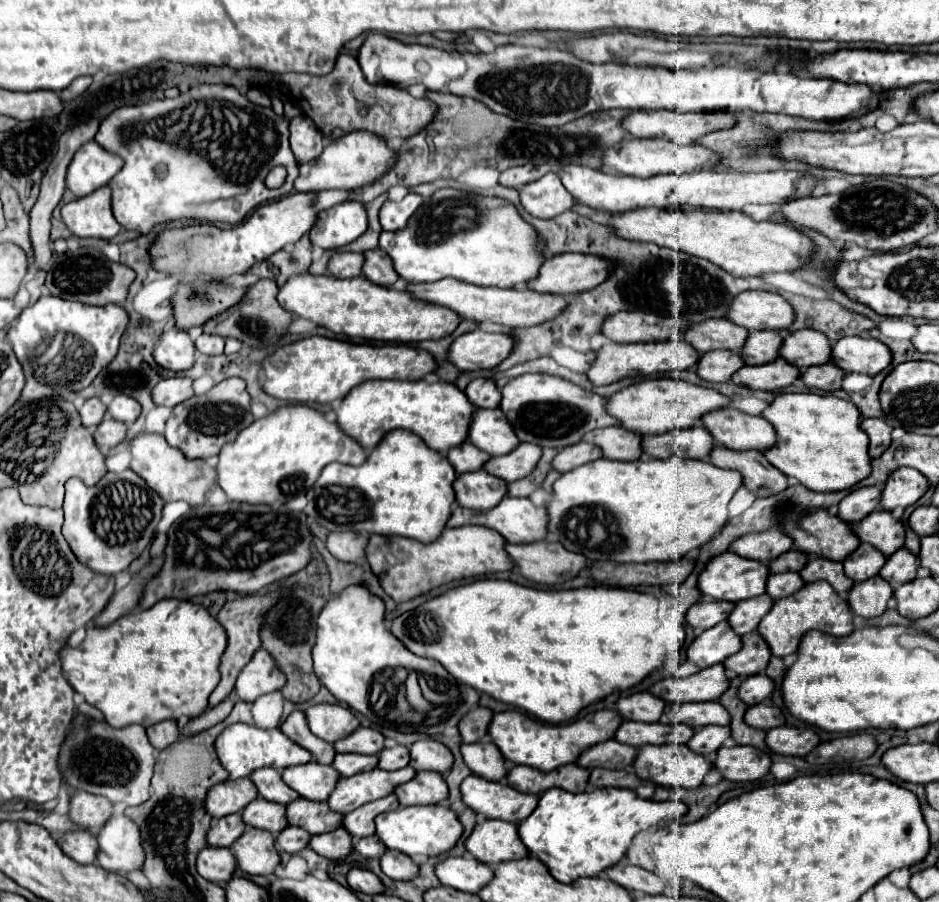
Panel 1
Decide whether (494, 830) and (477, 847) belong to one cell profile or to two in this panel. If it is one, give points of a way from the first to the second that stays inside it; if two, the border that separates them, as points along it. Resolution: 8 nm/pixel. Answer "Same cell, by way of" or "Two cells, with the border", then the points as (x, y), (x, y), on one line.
Same cell, by way of (482, 834)

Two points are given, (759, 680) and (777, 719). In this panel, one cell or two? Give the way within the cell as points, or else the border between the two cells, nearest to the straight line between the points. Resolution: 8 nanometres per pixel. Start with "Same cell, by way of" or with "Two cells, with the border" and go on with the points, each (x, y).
Two cells, with the border (748, 707), (755, 704), (760, 704), (761, 702), (769, 702)

